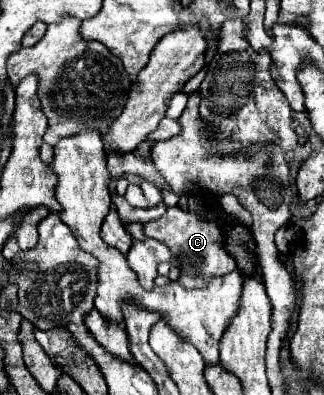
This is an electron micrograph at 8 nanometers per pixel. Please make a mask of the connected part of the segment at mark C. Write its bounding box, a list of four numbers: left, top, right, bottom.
[145,208,237,288]

